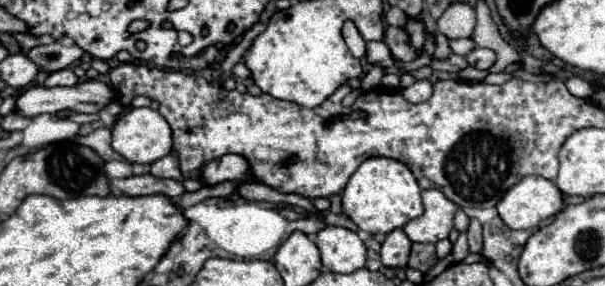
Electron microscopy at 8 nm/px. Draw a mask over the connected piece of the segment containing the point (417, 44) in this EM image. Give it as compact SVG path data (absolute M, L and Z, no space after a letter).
M408 17L406 25L404 25L404 31L408 33L408 43L420 53L424 49L424 23L422 19L418 17Z

